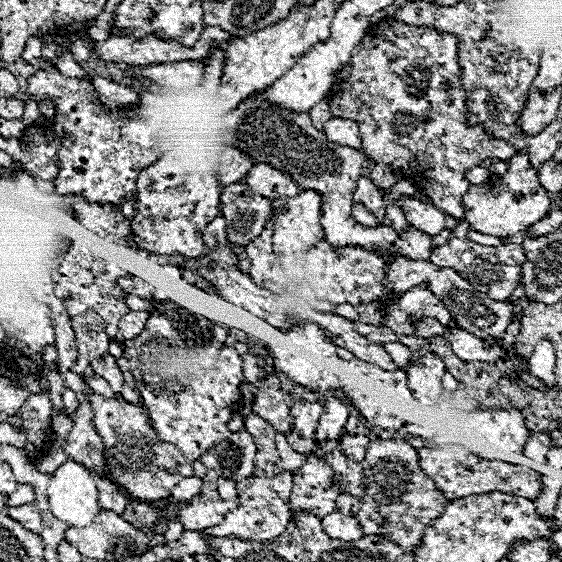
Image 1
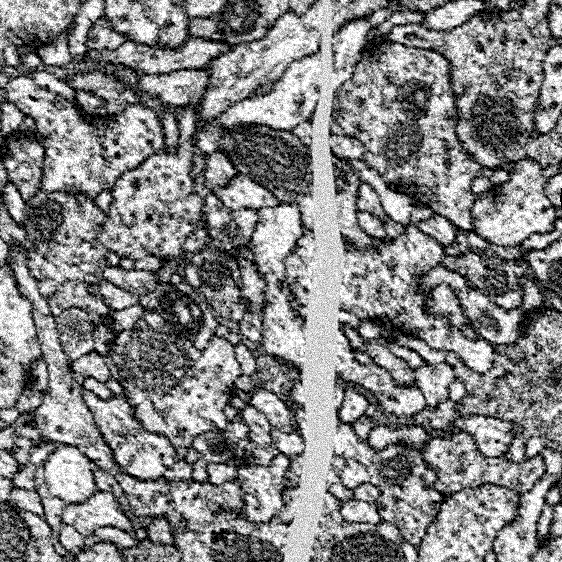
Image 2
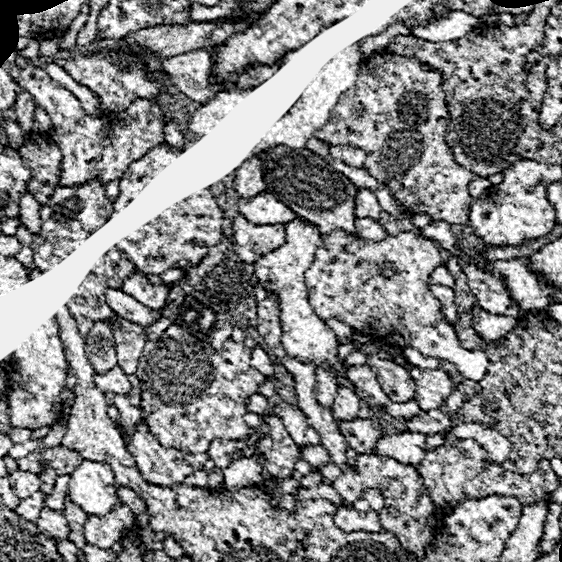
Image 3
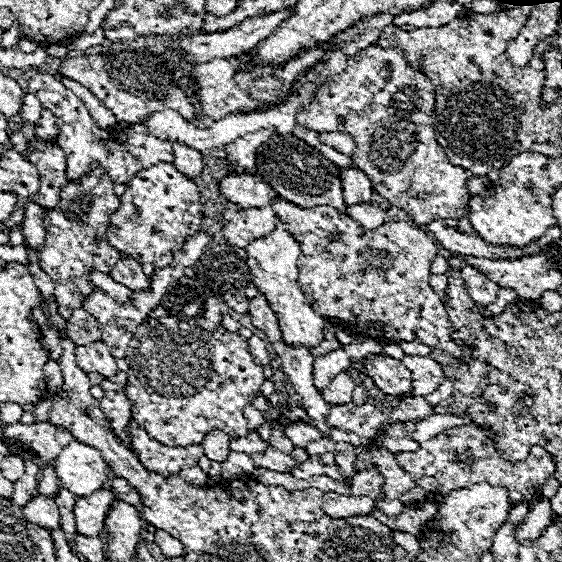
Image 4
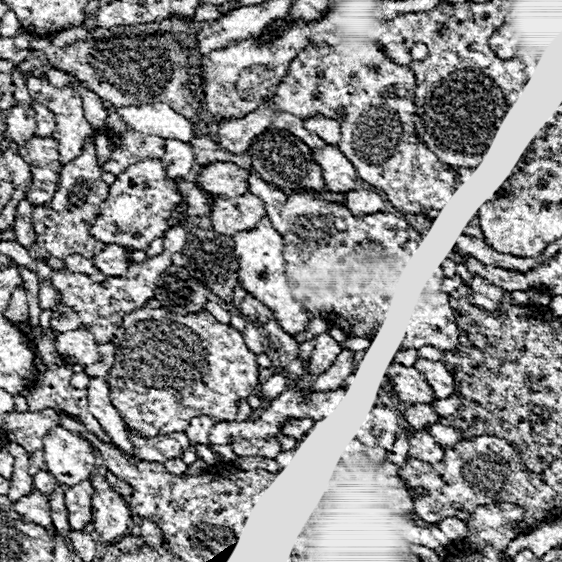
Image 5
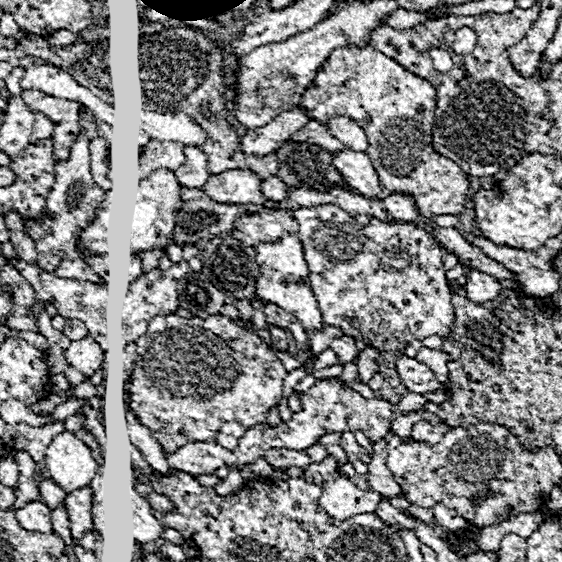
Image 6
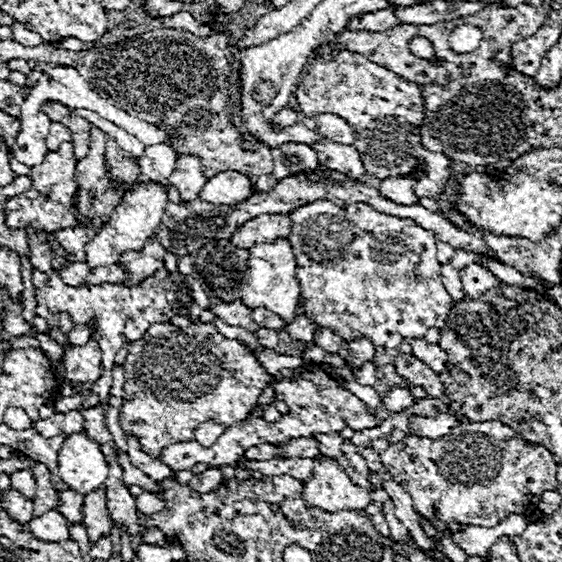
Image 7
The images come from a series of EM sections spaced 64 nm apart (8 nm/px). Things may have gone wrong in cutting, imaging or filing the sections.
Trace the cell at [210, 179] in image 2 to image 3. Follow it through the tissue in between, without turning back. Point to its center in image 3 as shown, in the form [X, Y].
[249, 178]

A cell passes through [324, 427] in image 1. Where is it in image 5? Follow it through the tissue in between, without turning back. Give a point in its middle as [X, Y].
[336, 375]

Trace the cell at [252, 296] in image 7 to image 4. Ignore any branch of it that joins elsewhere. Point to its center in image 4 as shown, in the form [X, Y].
[273, 260]

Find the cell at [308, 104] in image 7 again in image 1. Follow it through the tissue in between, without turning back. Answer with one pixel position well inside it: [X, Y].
[403, 86]

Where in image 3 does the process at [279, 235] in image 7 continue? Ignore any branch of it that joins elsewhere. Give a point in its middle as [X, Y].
[253, 243]

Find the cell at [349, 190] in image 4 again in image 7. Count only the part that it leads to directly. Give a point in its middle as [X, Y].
[333, 154]

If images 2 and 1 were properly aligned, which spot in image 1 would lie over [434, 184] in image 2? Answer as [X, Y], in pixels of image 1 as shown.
[431, 171]

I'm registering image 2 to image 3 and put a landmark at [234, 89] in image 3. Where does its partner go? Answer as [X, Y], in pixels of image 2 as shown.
[237, 103]

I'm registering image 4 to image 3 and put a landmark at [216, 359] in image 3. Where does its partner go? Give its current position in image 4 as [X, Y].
[211, 353]

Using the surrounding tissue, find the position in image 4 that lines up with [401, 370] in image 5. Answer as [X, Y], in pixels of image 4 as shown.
[391, 363]

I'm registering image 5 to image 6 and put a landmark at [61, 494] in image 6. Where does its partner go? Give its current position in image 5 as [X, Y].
[60, 487]

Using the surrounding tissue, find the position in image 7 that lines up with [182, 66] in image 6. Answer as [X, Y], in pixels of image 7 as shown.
[172, 72]

